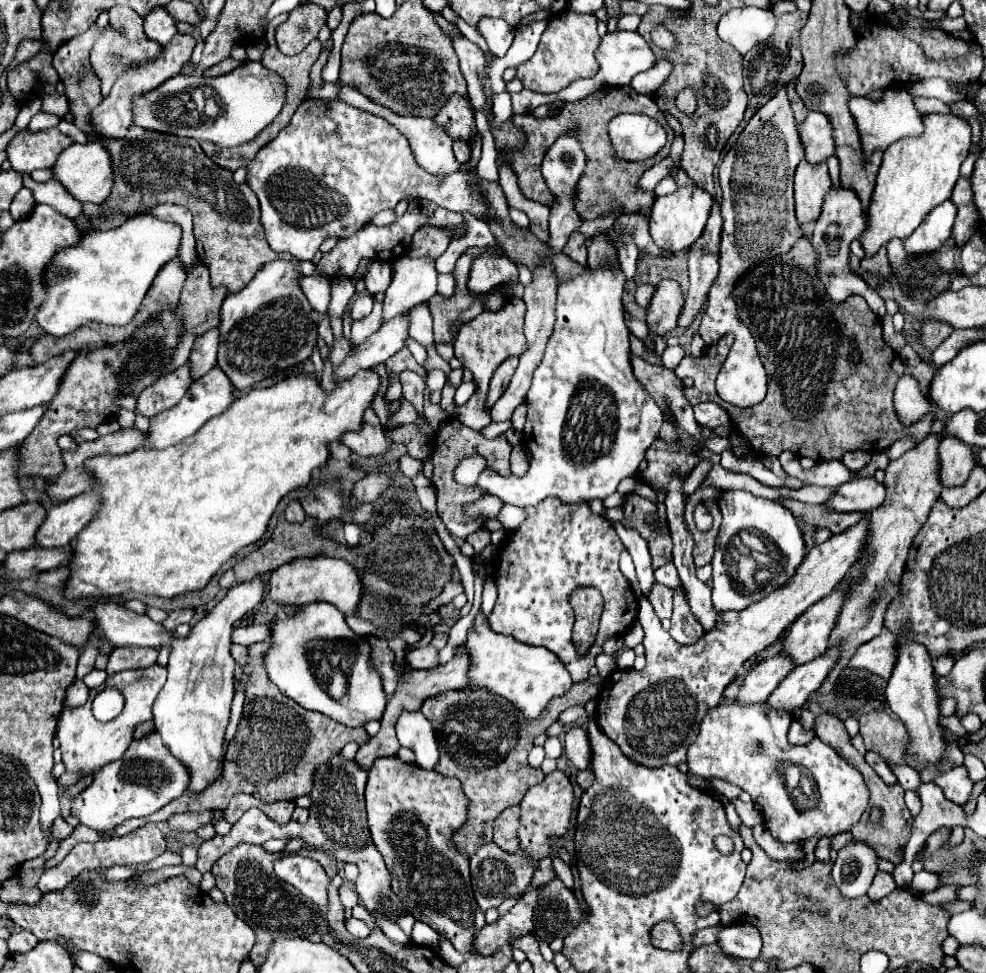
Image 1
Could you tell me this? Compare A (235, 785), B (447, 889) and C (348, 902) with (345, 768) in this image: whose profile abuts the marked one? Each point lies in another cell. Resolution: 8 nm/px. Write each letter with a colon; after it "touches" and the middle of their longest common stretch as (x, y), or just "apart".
A: touches (318, 768)
B: touches (377, 848)
C: touches (356, 892)

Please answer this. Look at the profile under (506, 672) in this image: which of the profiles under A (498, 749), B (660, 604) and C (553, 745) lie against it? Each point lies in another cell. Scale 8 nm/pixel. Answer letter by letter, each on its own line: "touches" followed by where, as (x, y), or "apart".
A: touches (516, 705)
B: apart
C: apart

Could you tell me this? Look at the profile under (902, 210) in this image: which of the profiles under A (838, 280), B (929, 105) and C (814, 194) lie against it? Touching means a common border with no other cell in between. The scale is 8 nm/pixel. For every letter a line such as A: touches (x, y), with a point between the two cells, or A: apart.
A: touches (865, 224)
B: touches (939, 113)
C: apart

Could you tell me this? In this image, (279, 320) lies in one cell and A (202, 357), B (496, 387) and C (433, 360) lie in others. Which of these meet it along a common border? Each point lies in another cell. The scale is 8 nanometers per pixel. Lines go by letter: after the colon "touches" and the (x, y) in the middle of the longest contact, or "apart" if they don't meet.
A: touches (217, 346)
B: apart
C: apart

